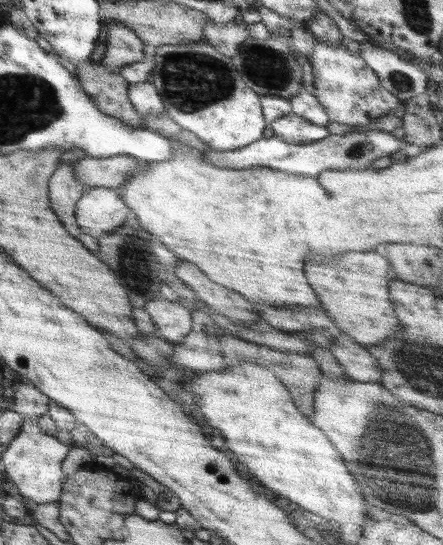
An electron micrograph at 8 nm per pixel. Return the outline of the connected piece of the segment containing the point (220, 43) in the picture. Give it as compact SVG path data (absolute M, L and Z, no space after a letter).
M236 21L227 24L208 22L203 27L205 42L215 47L219 53L232 58L237 55L239 46L251 38L249 37L249 25L241 25Z

